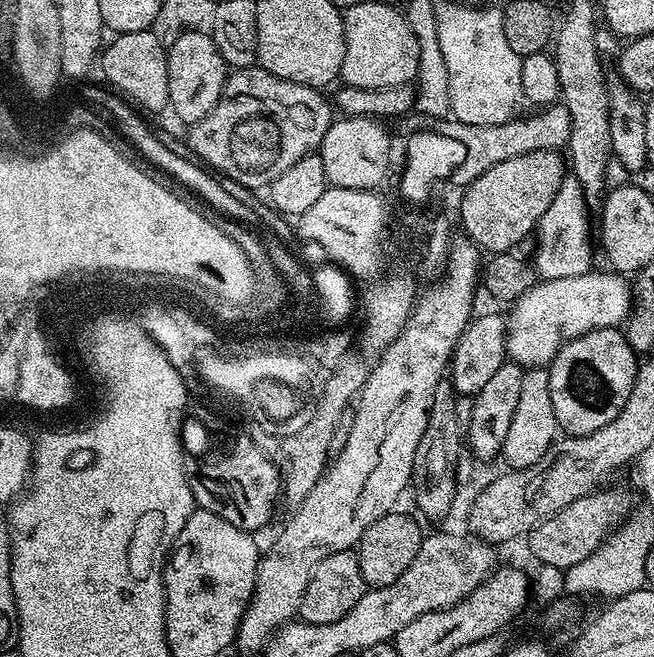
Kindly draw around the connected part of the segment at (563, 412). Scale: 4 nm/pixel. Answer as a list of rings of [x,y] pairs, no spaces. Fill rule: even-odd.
[[[596,328],[593,332],[565,342],[551,364],[547,365],[550,374],[550,399],[554,401],[554,418],[559,431],[569,436],[585,436],[594,434],[594,430],[602,430],[606,422],[614,422],[614,418],[622,414],[626,398],[630,398],[637,367],[638,354],[620,328]]]

